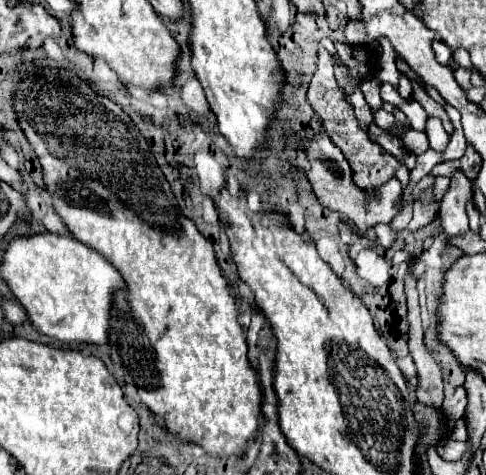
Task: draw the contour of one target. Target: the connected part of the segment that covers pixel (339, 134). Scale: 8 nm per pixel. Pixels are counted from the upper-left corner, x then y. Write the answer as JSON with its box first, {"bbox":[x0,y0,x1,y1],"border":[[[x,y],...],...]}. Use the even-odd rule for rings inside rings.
{"bbox":[306,47,400,189],"border":[[[324,47],[318,49],[318,67],[316,67],[316,73],[312,77],[306,97],[308,97],[308,103],[312,105],[312,109],[316,111],[316,115],[322,119],[324,129],[328,131],[330,139],[342,149],[344,157],[348,159],[348,163],[352,167],[354,183],[358,187],[362,185],[362,189],[384,185],[394,175],[396,167],[400,167],[400,161],[392,153],[388,153],[382,145],[374,143],[368,137],[368,133],[358,125],[358,119],[354,115],[354,107],[348,101],[348,95],[338,87],[338,81],[334,75],[334,59]]]}

